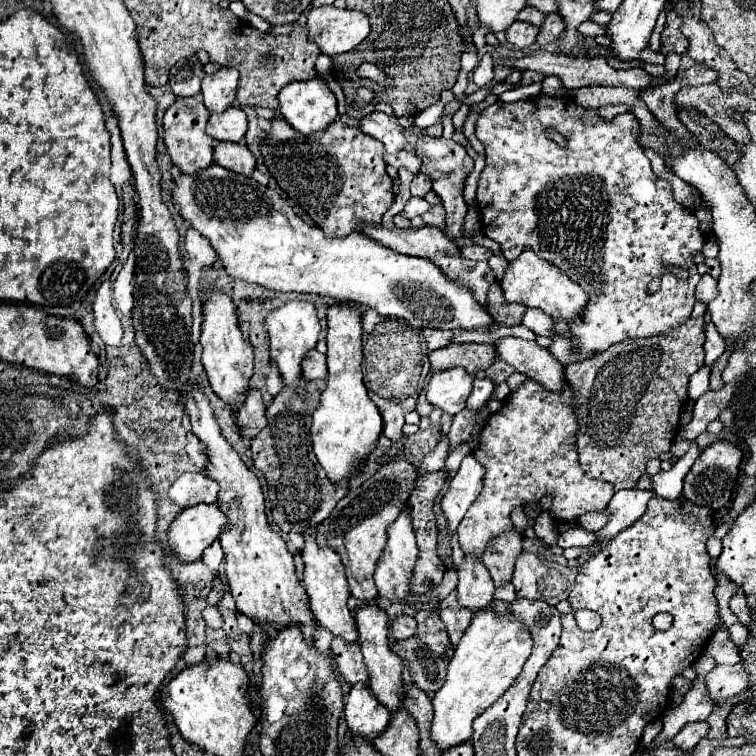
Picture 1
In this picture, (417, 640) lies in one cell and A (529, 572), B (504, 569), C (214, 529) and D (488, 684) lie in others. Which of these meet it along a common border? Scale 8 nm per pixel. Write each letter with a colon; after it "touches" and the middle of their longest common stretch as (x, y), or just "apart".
A: apart
B: apart
C: apart
D: touches (445, 672)

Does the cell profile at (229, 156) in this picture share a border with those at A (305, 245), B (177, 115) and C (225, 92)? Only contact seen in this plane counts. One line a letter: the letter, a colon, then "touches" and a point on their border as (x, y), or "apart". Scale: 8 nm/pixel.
A: touches (231, 170)
B: touches (212, 152)
C: apart

